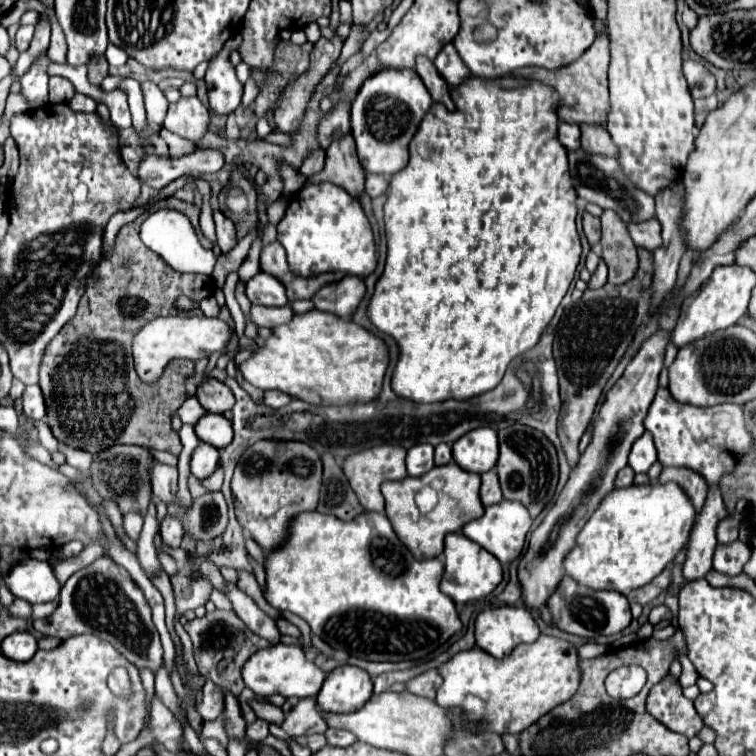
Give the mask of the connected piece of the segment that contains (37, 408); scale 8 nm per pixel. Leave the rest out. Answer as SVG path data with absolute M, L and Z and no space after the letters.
M28 385L28 387L24 389L24 395L22 395L22 407L24 407L24 413L30 415L32 419L44 419L46 407L44 407L42 391L40 391L38 385Z

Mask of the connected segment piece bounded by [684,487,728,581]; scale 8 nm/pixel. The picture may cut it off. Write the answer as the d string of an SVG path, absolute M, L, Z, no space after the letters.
M714 487L714 491L708 491L706 507L702 507L702 515L698 515L698 523L692 529L690 543L686 549L686 563L684 563L684 577L686 581L694 581L698 577L706 577L708 571L712 571L712 555L716 541L716 525L720 519L728 515L720 489Z

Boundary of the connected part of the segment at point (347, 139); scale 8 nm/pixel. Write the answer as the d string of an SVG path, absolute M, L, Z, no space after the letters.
M342 135L326 149L326 167L310 177L308 183L318 184L320 181L332 181L344 187L352 197L364 191L364 171L356 155L356 143L352 135Z

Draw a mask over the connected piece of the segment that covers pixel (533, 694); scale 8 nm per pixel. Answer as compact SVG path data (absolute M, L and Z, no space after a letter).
M540 635L534 643L518 645L504 659L494 659L480 647L460 651L438 669L442 685L436 703L442 709L462 709L460 715L450 711L454 725L474 733L512 733L518 735L544 713L570 699L580 683L578 653L562 639Z

